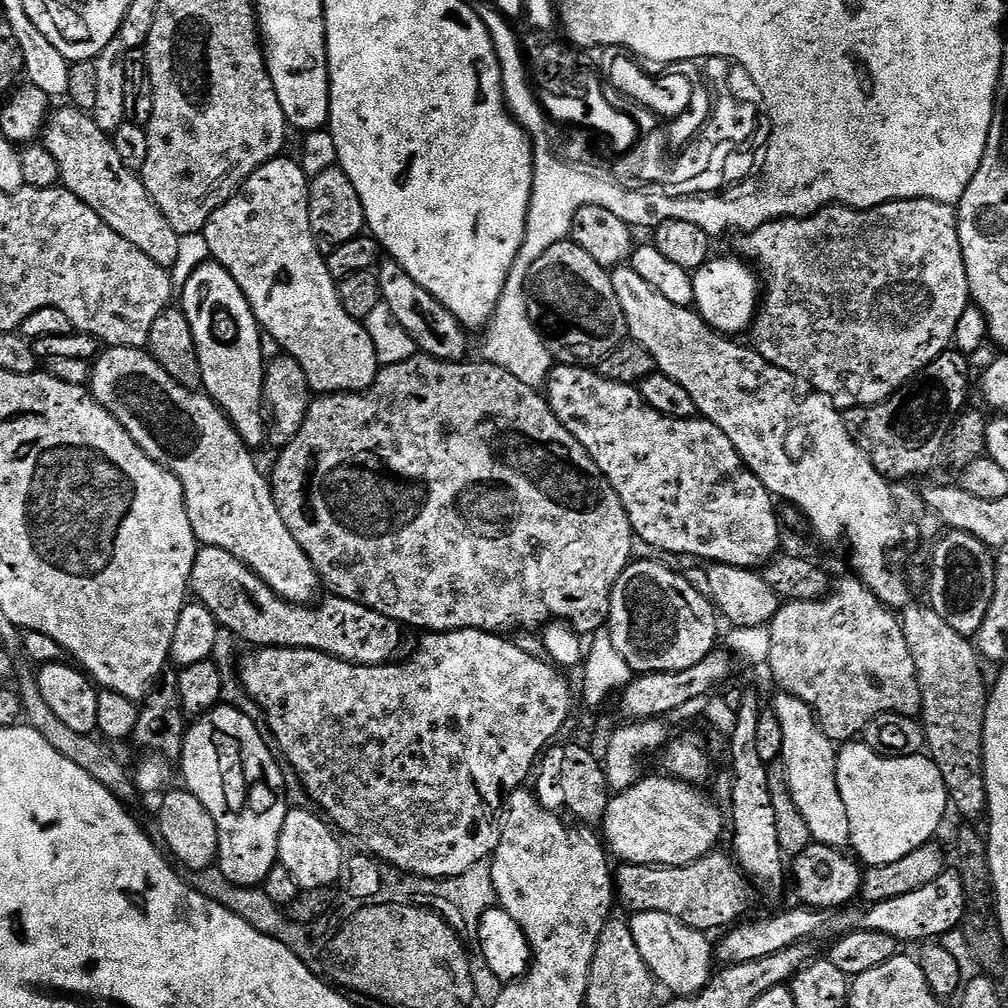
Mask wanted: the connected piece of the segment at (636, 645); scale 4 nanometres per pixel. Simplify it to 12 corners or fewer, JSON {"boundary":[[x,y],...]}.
{"boundary":[[629,563],[607,627],[633,673],[681,672],[717,647],[687,575]]}

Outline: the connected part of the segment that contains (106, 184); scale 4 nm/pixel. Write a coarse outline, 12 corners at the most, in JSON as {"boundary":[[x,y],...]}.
{"boundary":[[51,113],[60,184],[171,270],[179,234],[91,115]]}

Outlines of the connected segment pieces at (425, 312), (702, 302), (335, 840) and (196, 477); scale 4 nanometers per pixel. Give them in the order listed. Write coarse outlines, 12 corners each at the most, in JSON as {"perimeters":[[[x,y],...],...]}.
{"perimeters":[[[391,258],[383,304],[423,355],[467,357],[469,329]],[[709,259],[692,278],[695,311],[715,332],[753,327],[762,280],[751,263]],[[290,810],[278,863],[301,890],[345,871],[341,837],[323,815]],[[143,348],[90,391],[180,479],[201,545],[291,604],[320,575],[219,404]]]}

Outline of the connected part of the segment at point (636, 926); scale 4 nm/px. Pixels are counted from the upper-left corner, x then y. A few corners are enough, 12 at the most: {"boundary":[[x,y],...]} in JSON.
{"boundary":[[658,911],[629,924],[663,989],[696,995],[714,976],[705,933]]}

